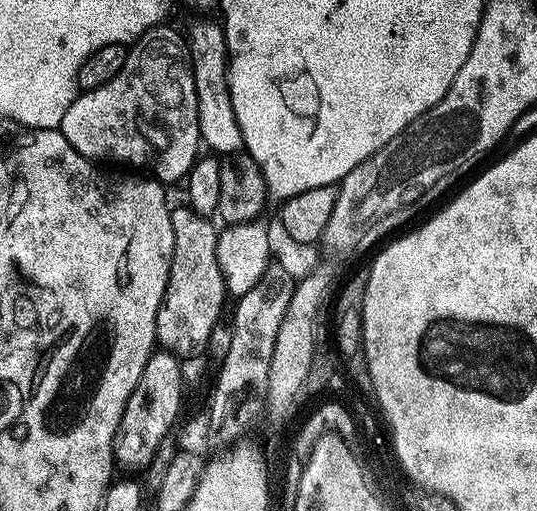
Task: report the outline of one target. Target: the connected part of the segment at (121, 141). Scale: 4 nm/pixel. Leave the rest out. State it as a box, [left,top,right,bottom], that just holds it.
[60,25,203,184]

